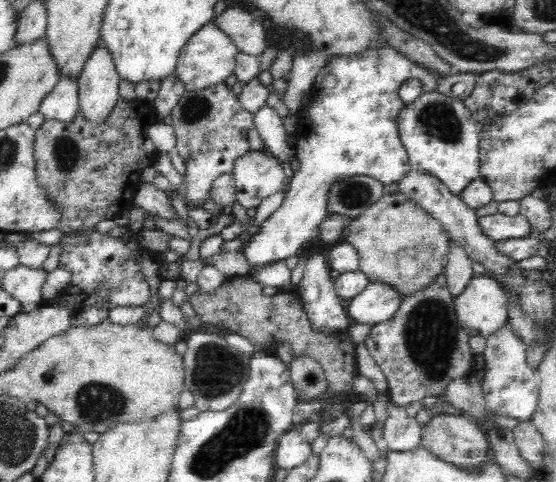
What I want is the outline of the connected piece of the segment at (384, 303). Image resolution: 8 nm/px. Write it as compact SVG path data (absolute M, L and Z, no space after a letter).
M369 282L366 289L354 298L348 306L351 322L370 325L388 321L398 310L403 292L390 282Z

